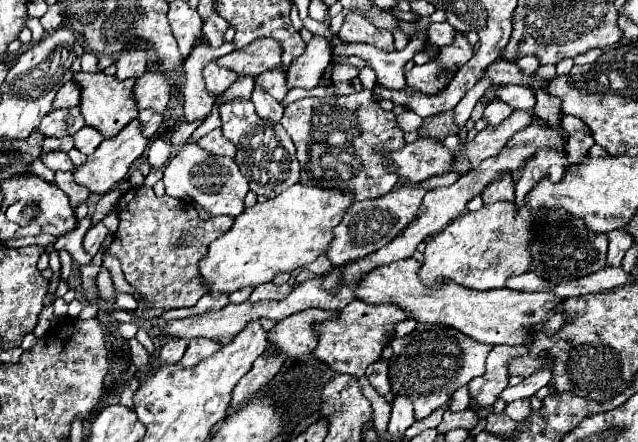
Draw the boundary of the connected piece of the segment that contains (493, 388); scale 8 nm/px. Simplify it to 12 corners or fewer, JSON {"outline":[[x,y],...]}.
{"outline":[[493,346],[487,372],[469,382],[479,406],[491,406],[507,388],[509,362],[529,354],[525,346]]}

